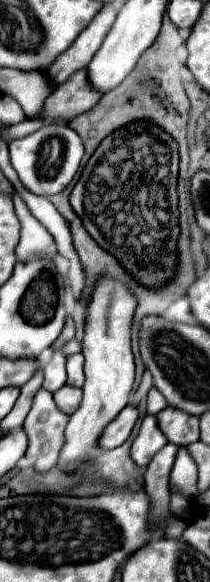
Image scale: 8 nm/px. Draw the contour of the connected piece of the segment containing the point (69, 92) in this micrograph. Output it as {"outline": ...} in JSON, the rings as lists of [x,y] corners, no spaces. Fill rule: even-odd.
{"outline":[[[77,71],[61,89],[55,89],[47,101],[43,103],[43,111],[39,119],[53,119],[53,121],[71,121],[73,117],[85,113],[101,99],[89,81],[87,71]]]}

